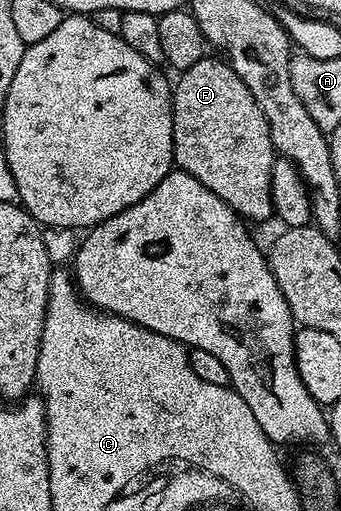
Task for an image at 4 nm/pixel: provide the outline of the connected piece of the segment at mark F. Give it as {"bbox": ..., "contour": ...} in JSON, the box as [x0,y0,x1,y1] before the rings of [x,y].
{"bbox":[173,55,275,222],"contour":[[[204,55],[193,67],[181,71],[177,78],[173,85],[173,159],[176,168],[199,179],[207,191],[215,191],[215,195],[231,206],[238,217],[250,222],[272,218],[271,163],[275,150],[267,119],[263,119],[263,111],[259,111],[259,103],[255,103],[243,79],[235,75],[228,61],[216,61],[211,55]]]}

